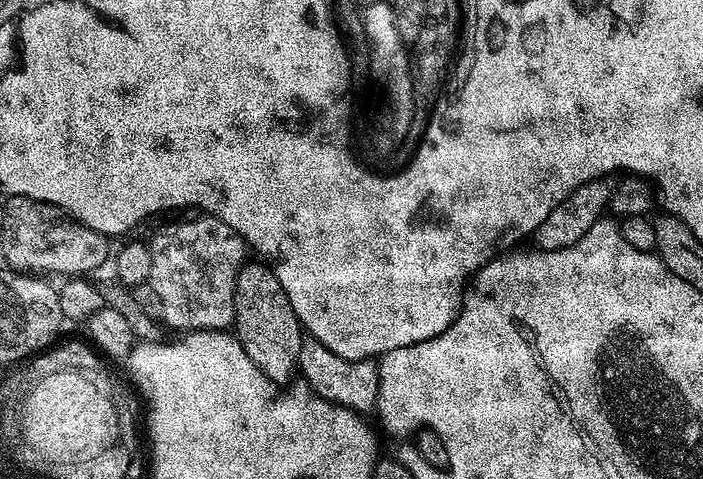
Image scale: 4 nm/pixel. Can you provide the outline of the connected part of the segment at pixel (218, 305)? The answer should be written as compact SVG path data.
M197 215L197 220L184 220L181 224L168 224L150 240L150 278L148 283L162 302L163 323L182 330L224 330L236 319L234 294L236 279L243 271L250 252L244 240L233 228L216 216Z

